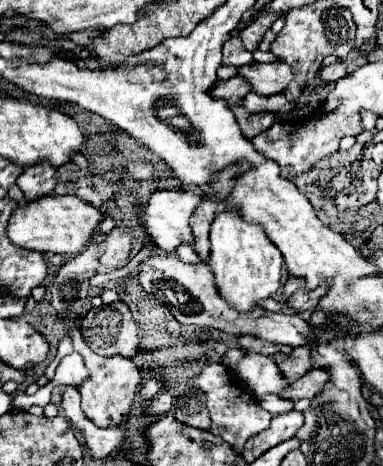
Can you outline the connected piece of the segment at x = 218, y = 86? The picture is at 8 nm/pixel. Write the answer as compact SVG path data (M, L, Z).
M239 76L213 84L213 98L221 98L229 104L241 104L249 92L251 92L249 82Z

